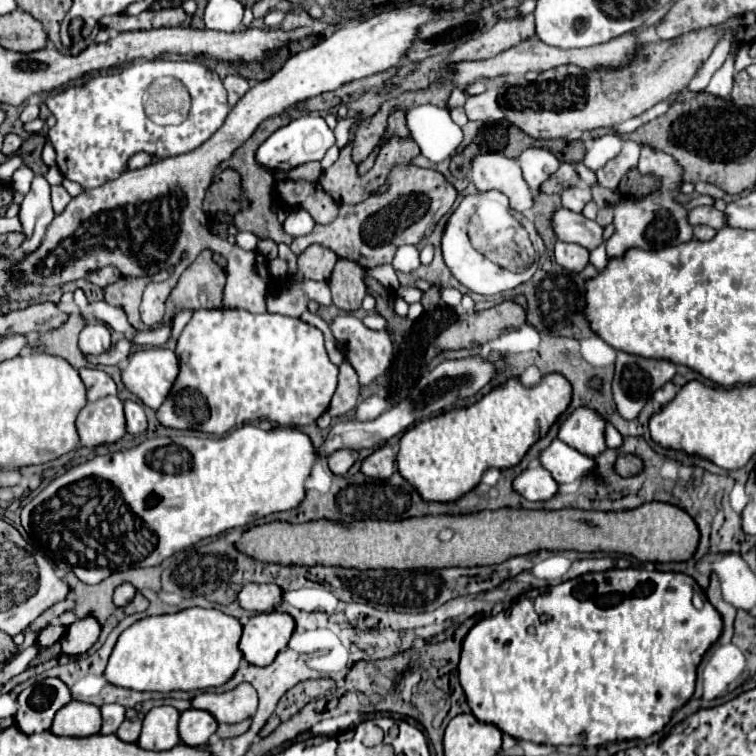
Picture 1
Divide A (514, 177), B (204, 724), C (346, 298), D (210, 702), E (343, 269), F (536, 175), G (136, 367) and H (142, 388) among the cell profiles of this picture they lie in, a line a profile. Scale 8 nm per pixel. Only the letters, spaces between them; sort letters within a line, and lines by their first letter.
A
B
C E
D
F
G H

